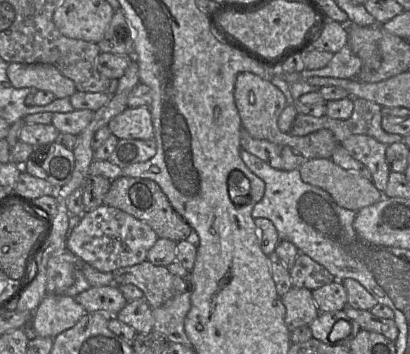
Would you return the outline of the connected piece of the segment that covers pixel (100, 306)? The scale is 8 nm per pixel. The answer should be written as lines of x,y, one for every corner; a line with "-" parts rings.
118,285
91,286
78,294
75,300
86,312
101,312
116,316
128,303

